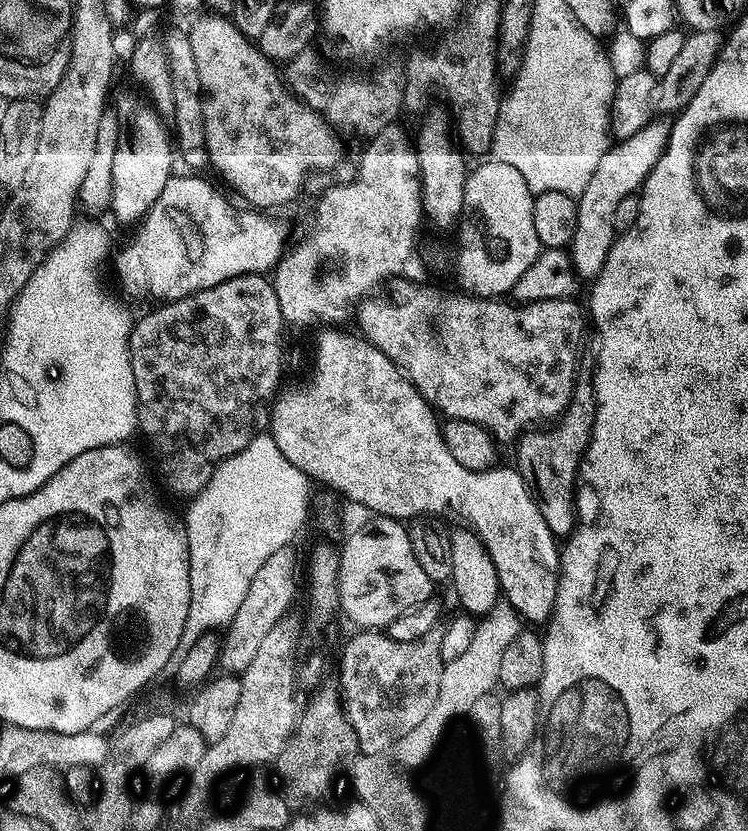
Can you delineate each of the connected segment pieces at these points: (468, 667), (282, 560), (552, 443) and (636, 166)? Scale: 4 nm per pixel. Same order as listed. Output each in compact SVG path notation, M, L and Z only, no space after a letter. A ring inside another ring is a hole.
M497 602L479 617L470 646L458 658L445 663L442 686L438 686L438 692L464 694L468 698L466 692L480 688L481 694L487 697L492 692L492 687L495 689L499 685L498 666L502 663L502 653L506 651L506 646L510 646L510 642L514 642L514 638L518 638L520 631L522 631L522 617L519 613L511 604ZM464 688L472 688L472 690L464 690Z
M292 550L275 552L266 558L266 562L254 574L254 582L250 582L250 590L246 590L246 598L242 598L242 606L238 606L238 614L229 622L222 636L222 651L219 663L224 664L223 671L228 674L239 674L250 666L258 646L274 626L285 619L288 607L296 596L296 556Z
M577 371L576 384L572 387L570 400L555 423L539 430L525 431L514 444L515 467L526 482L539 512L542 513L542 518L546 518L546 526L550 526L553 536L557 538L567 538L578 523L576 489L580 475L580 460L592 437L595 413L596 395L592 377L587 371Z
M653 118L636 134L617 139L599 159L598 166L595 167L594 174L586 185L586 190L583 190L576 202L578 222L570 245L570 255L577 277L584 279L585 276L585 281L591 282L602 270L612 249L612 241L618 235L615 228L618 205L621 204L622 199L628 195L637 195L644 187L644 179L654 170L658 158L662 158L671 133L672 126L667 119L664 121Z

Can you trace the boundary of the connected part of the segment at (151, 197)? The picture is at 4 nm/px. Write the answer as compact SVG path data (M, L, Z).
M128 100L124 105L119 105L120 133L118 134L118 150L114 150L114 166L112 167L112 179L110 181L110 201L112 200L112 212L124 224L135 225L143 220L144 215L154 206L158 194L162 194L162 186L166 186L169 176L173 175L172 152L174 156L174 144L167 132L162 128L163 124L143 103L135 104Z

